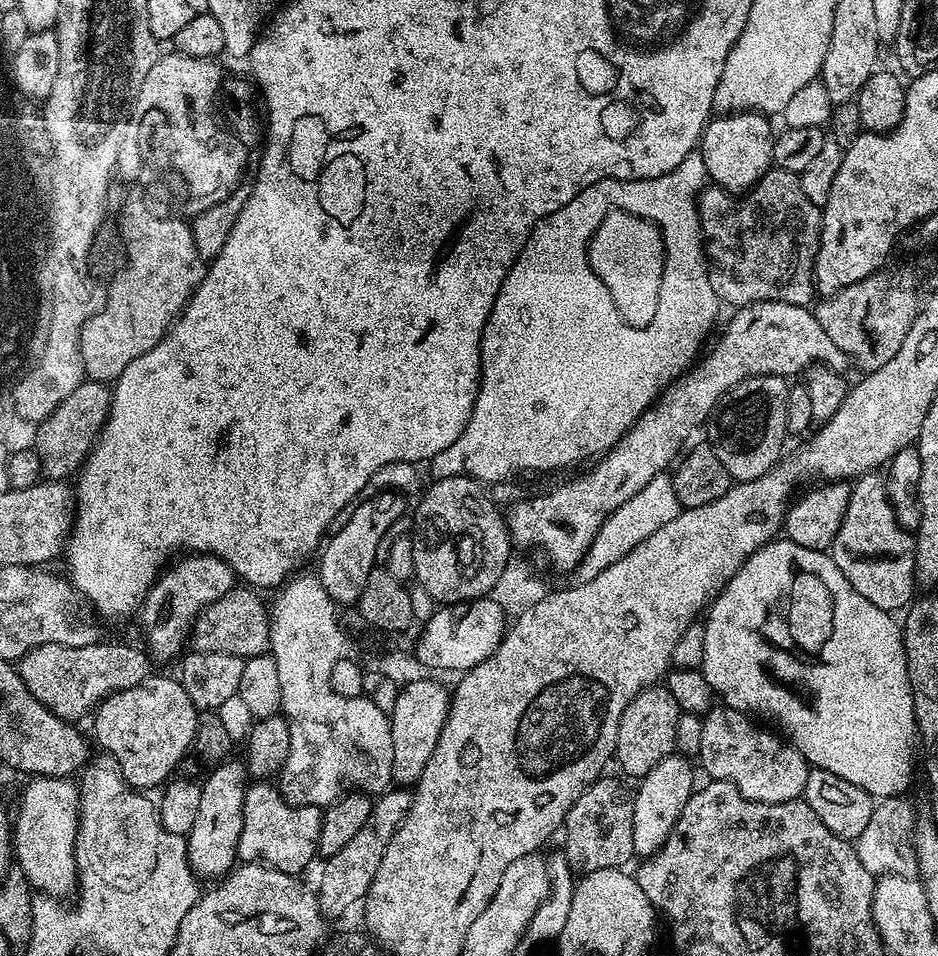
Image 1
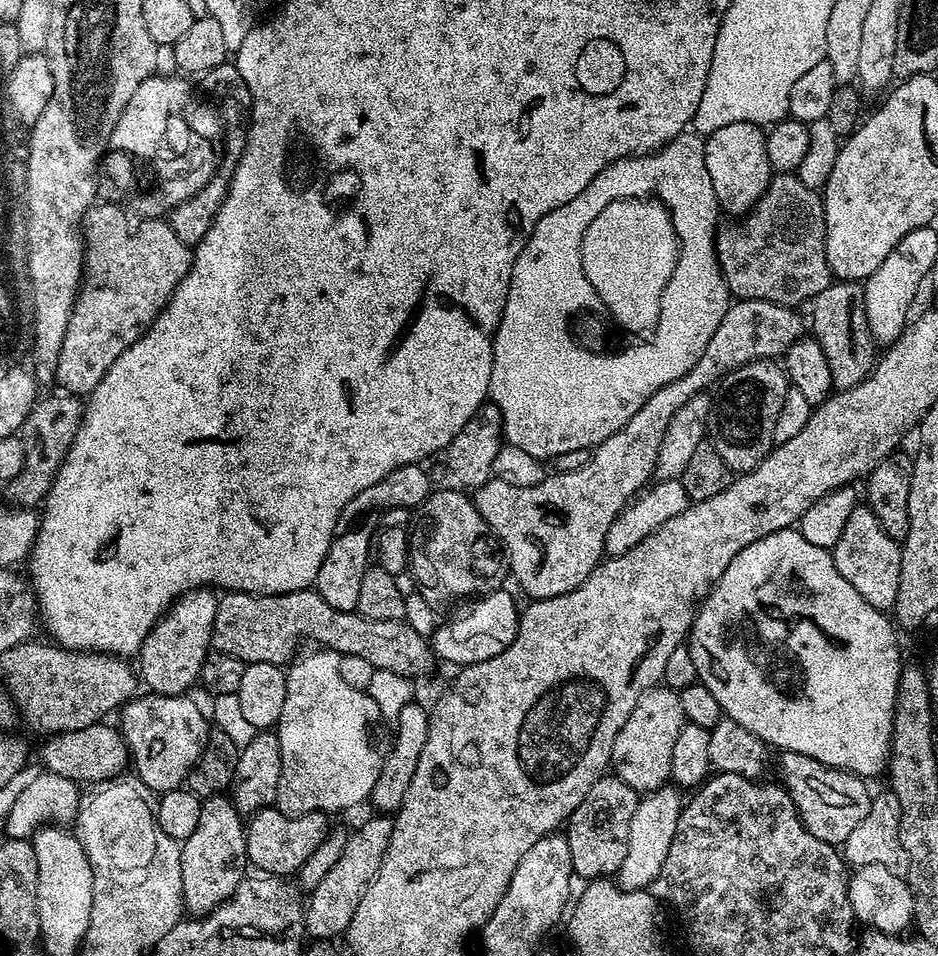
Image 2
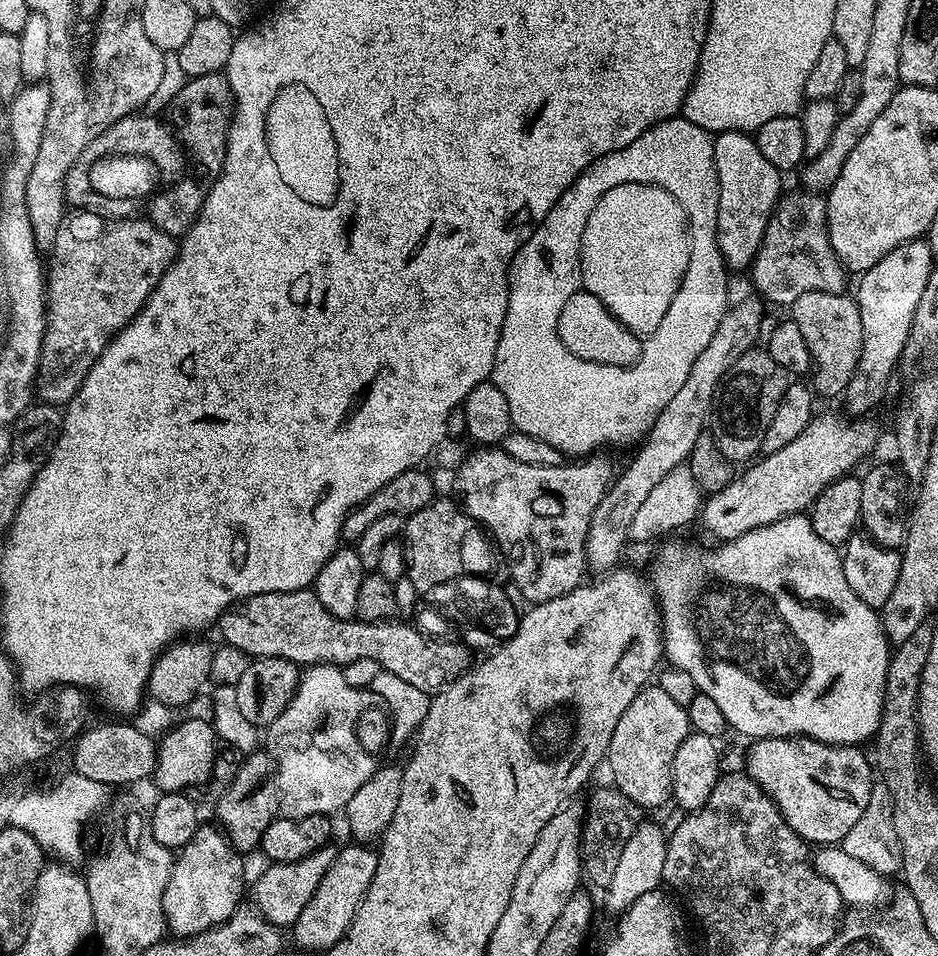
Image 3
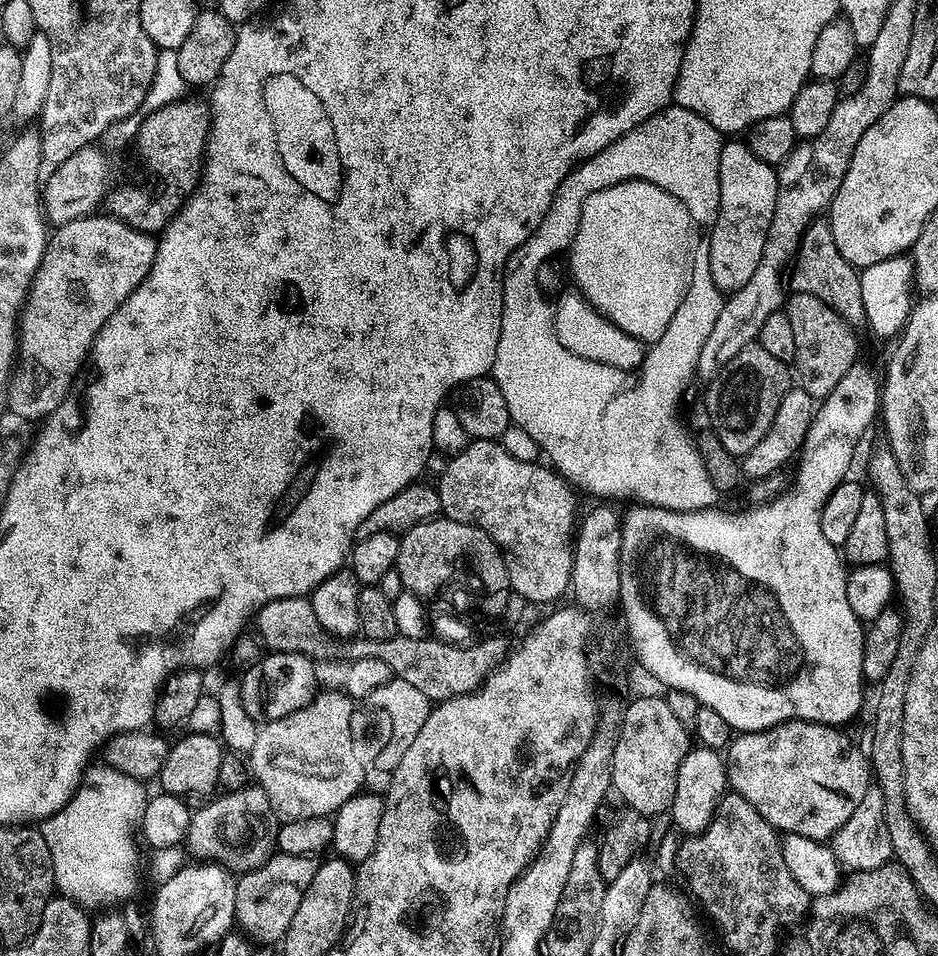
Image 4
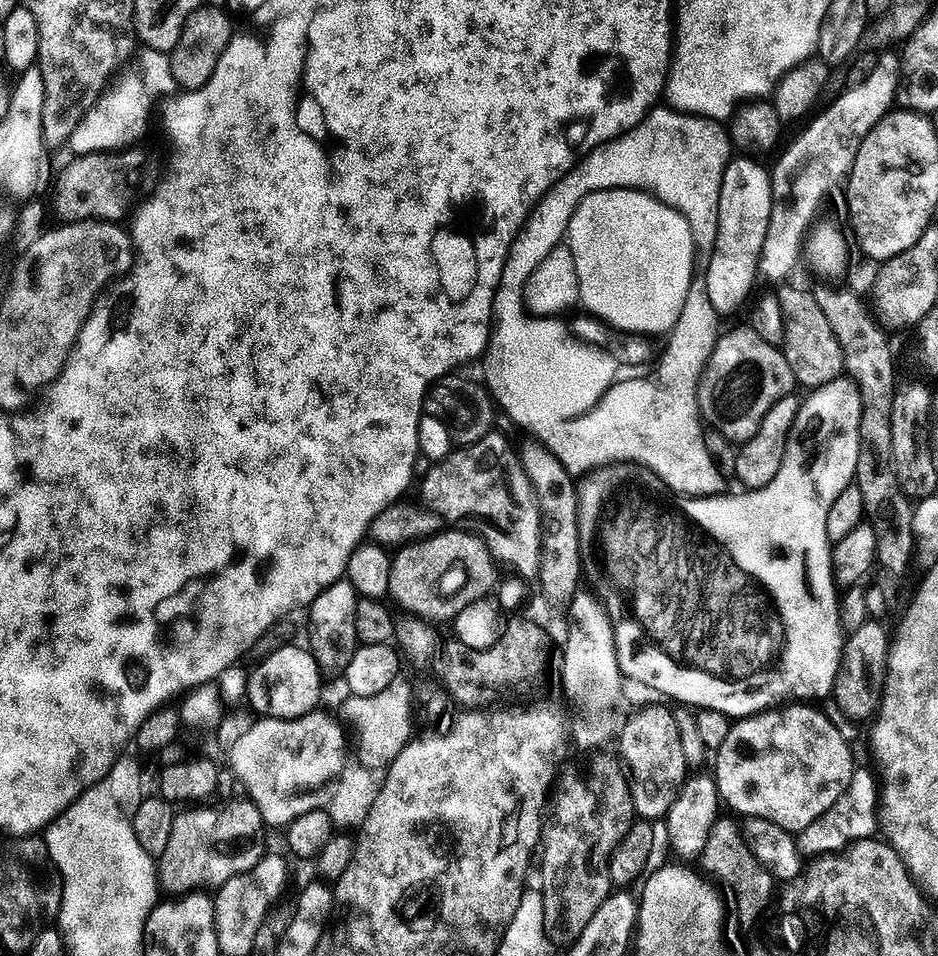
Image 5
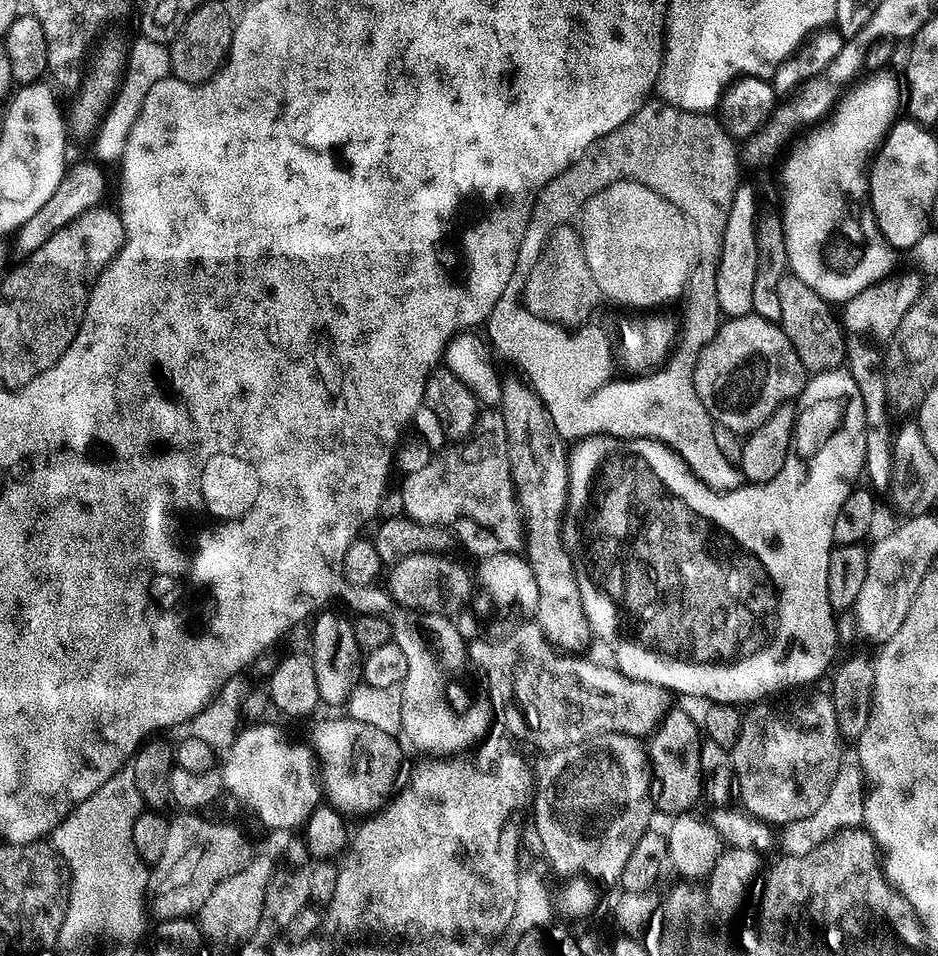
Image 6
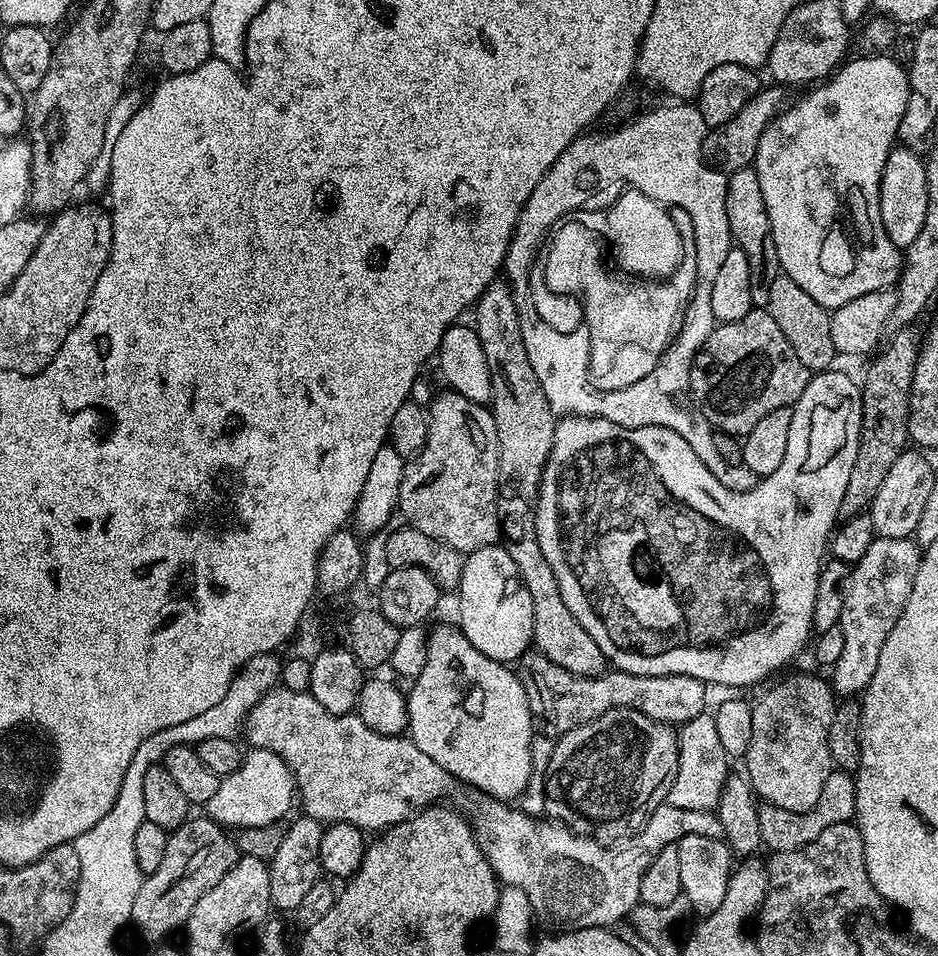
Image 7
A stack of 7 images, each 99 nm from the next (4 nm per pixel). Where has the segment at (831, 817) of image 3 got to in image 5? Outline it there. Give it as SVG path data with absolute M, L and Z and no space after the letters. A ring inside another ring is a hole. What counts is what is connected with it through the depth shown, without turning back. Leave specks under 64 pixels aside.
M788 702L737 719L729 727L726 742L714 752L714 779L721 801L727 807L729 804L733 813L766 818L799 834L838 802L852 777L852 748L839 726L812 707L816 706Z

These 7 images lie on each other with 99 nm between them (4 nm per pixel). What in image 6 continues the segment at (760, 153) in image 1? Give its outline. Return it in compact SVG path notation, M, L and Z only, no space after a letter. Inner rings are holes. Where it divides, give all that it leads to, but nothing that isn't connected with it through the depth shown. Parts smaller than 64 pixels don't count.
M744 186L737 187L730 214L726 218L726 230L722 234L720 261L716 271L716 293L718 306L725 317L746 316L752 312L754 298L754 274L758 270L760 251L756 246L758 233L756 230L756 196Z

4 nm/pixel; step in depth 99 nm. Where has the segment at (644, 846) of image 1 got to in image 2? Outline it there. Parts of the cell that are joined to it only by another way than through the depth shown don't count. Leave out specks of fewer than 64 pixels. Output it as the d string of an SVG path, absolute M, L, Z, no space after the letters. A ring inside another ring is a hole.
M665 786L656 792L647 793L637 803L634 818L630 818L630 842L626 842L626 858L618 873L618 883L625 892L643 892L651 889L652 883L670 854L670 842L674 842L674 830L678 830L678 818L682 807L681 789Z

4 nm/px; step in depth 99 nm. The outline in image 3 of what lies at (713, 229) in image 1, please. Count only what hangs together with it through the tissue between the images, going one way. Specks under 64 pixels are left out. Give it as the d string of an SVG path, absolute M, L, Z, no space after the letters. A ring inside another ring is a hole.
M799 191L781 195L768 220L758 254L750 265L752 284L761 292L756 291L761 297L768 296L769 305L790 306L807 292L841 294L845 291L846 269L835 256L828 233L827 199L815 192ZM814 254L827 254L829 258L817 258Z

